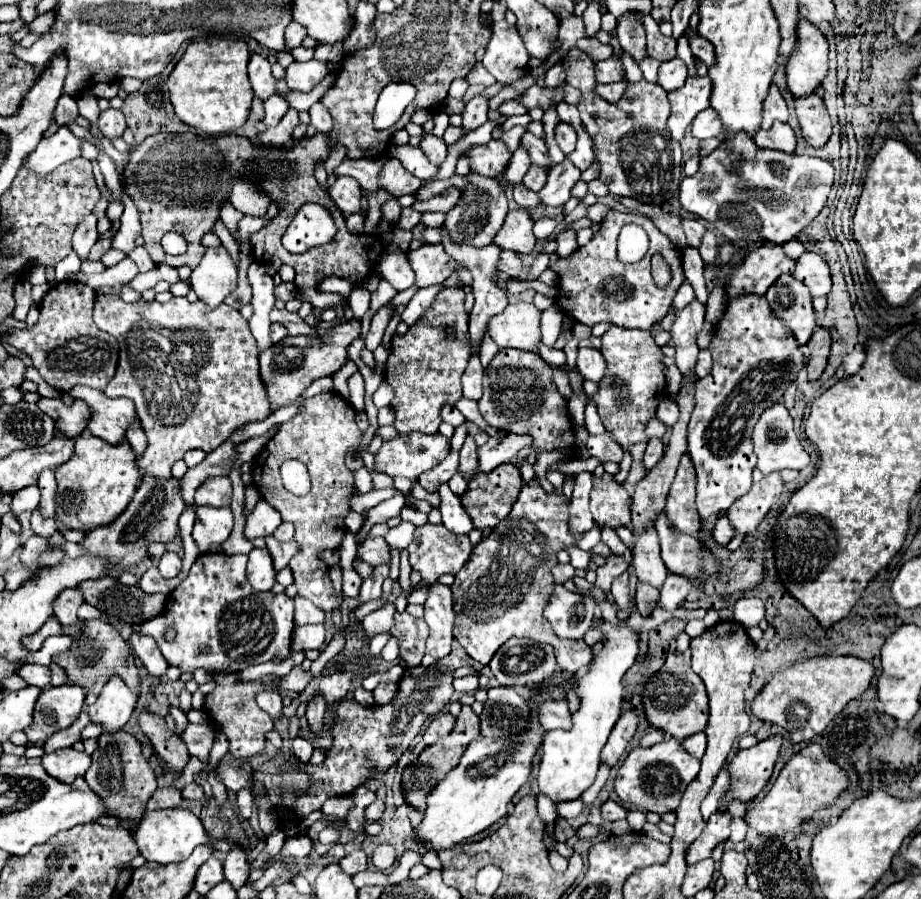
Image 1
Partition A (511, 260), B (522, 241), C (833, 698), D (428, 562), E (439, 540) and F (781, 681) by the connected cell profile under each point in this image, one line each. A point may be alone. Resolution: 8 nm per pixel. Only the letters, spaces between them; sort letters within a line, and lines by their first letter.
A
B
C F
D E

